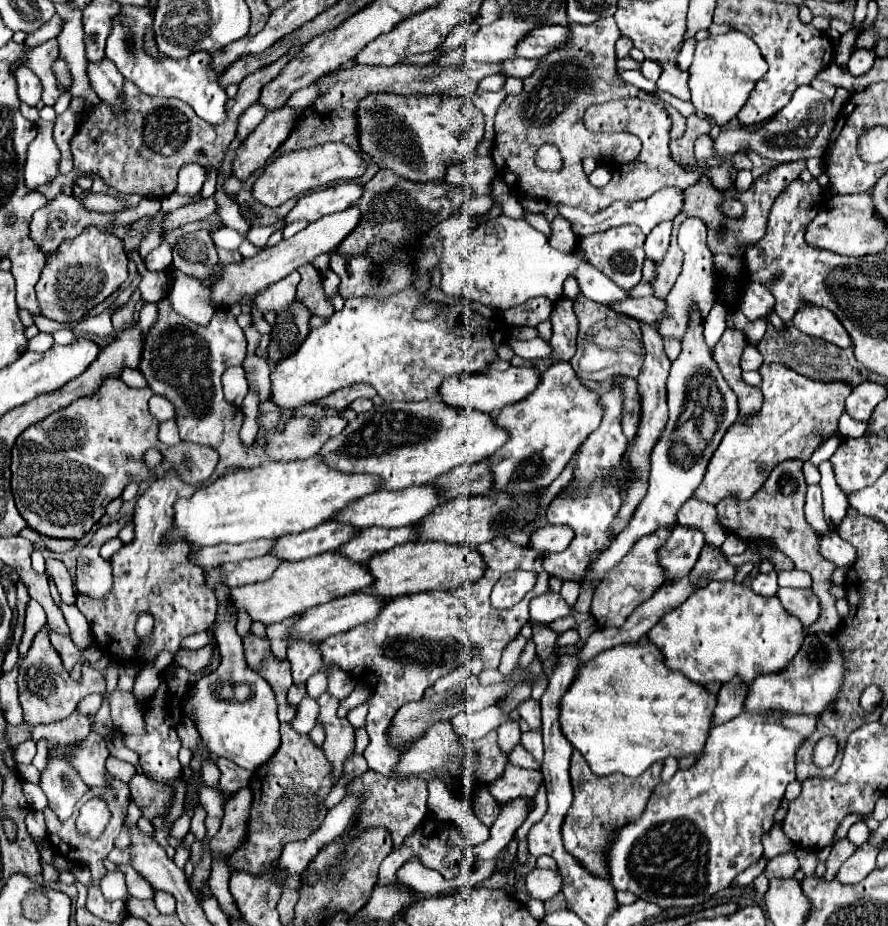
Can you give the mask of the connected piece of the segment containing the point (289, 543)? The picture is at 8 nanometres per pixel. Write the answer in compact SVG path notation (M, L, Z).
M325 521L321 523L321 527L313 527L301 535L283 535L275 539L269 553L273 557L279 557L281 561L301 561L325 551L335 551L337 547L341 547L341 543L347 543L353 533L353 527Z

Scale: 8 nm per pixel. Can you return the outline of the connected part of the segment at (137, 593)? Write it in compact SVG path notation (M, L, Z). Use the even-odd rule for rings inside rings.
M175 471L153 481L135 505L135 539L129 545L123 545L123 549L111 559L115 575L111 593L103 599L77 595L77 607L91 627L95 645L109 659L131 663L137 669L137 675L151 665L149 661L153 661L159 651L177 651L183 637L209 631L211 621L217 615L217 597L205 587L203 571L187 561L189 545L177 541L163 547L161 541L173 523L173 503L195 491L197 485L183 483ZM141 613L149 613L155 619L153 633L145 639L135 633L135 621Z

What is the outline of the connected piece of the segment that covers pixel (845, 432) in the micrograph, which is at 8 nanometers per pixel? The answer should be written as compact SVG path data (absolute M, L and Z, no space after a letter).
M847 413L841 417L839 421L839 433L845 437L845 439L851 439L851 437L861 437L867 433L867 423L859 423L859 421L853 421Z

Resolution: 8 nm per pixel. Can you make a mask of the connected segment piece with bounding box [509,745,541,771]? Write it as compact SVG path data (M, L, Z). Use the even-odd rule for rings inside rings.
M517 745L517 749L509 755L509 763L517 765L517 767L523 767L523 769L533 769L533 771L541 769L541 765L533 759L533 755L527 753L521 745Z

